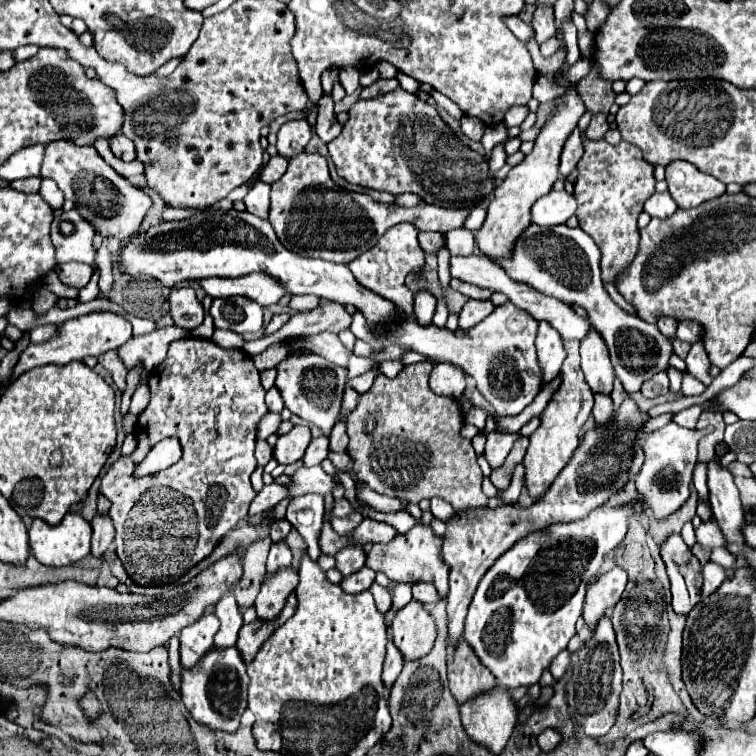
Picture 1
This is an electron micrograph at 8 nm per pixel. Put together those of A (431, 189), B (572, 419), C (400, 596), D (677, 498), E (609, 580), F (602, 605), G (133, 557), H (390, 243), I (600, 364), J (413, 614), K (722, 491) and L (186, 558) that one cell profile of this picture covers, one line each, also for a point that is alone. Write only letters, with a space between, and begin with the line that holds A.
A
B
C
D
E F
G L
H
I
J
K

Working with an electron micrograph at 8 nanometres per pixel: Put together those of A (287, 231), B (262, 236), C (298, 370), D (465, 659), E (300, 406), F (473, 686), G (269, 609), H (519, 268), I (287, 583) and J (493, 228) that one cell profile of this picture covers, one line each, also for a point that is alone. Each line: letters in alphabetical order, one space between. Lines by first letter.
A
B
C E
D F
G I
H
J

